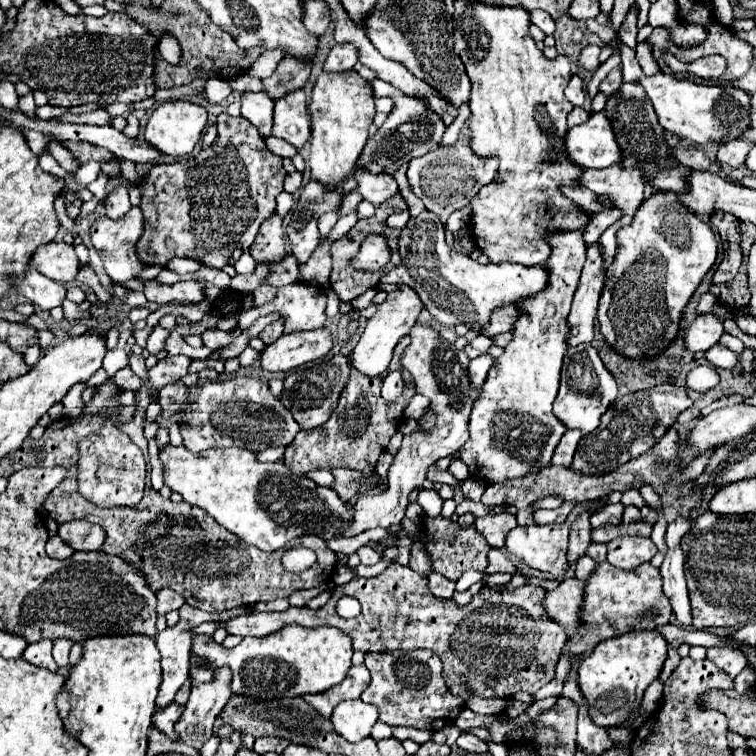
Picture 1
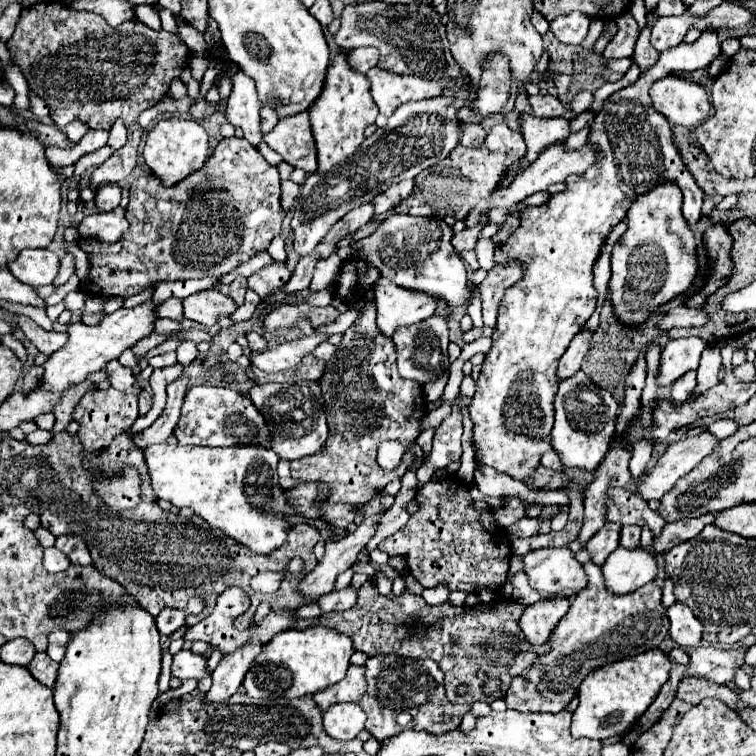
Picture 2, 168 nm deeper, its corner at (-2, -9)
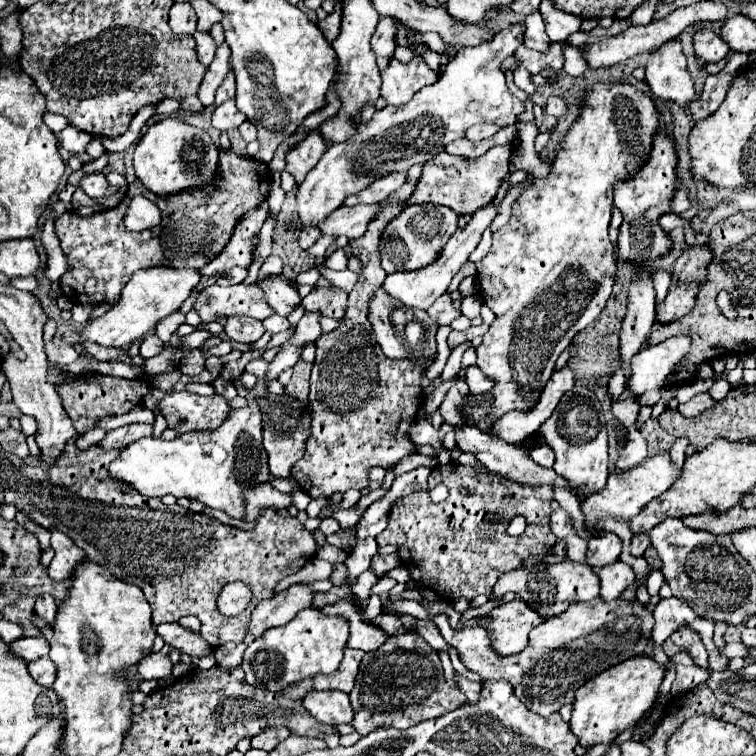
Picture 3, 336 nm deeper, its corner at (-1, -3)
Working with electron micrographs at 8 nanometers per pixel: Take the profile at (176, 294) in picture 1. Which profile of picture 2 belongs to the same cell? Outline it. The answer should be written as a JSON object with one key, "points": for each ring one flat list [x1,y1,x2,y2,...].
{"points":[[201,290,183,300,183,314,189,320,195,320,203,326,213,326,217,316,229,316,235,310,231,296,225,296,217,290]]}

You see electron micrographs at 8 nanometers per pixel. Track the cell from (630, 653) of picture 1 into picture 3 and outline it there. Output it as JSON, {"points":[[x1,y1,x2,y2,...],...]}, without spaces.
{"points":[[636,656,608,668,576,692,574,710,570,718,570,730,578,738,580,746,596,746,614,742,616,736,628,728,634,728,646,712,652,710,658,688,664,680,664,668,648,656]]}

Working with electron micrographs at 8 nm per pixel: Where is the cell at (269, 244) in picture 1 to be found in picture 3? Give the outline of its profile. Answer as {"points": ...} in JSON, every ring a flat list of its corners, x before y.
{"points":[[270,276,268,280,258,282,258,286,266,292,268,304,280,316,288,316,302,302,302,298,296,292,296,288,292,288,284,276]]}

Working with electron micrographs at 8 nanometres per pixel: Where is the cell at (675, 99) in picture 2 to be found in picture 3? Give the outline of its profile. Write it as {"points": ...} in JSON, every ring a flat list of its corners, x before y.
{"points":[[668,40,662,48,650,54,646,64,646,82,658,98,678,102,680,106,688,106,698,96,686,70,686,56,680,40]]}

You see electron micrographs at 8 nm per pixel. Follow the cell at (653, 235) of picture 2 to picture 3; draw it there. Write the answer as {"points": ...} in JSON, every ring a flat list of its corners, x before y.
{"points":[[658,130,654,134,654,148,650,150,650,160,632,176,630,180,614,184,614,206,622,212,624,220,618,236,618,256,630,260,656,260,670,252,672,240,658,226,658,218,670,210,670,202,676,192,676,146,674,142]]}

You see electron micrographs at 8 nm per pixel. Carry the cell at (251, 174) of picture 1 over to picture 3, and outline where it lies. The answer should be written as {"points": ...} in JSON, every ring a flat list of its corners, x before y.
{"points":[[234,152,220,154,220,178,226,186,218,192,206,188,192,194,178,194,168,200,160,198,158,208,162,212,162,222,142,232,128,232,124,228,124,212,130,204,128,196,124,196,116,208,92,216,80,216,76,212,58,216,54,220,56,236,68,262,68,270,60,278,62,296,82,306,118,302,122,288,136,270,152,266,204,268,222,252,242,214,268,198,272,180,266,164,252,158,238,158]]}

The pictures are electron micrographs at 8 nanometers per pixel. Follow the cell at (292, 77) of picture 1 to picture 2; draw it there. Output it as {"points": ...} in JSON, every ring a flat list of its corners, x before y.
{"points":[[265,104,263,108,261,108,261,131,269,132,269,130,273,130,273,126,279,122,279,116,275,114,275,108,273,106,269,106,269,104]]}

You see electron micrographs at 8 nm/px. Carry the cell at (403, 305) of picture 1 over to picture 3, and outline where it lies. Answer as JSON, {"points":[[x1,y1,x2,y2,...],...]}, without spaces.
{"points":[[494,204,480,208,480,210,470,218,470,222,468,222,468,226,466,226,464,230,452,234,452,238,450,238,448,244,442,248,442,252,438,254,438,260,434,260,434,264,428,264,426,268,420,268,420,270,414,270,414,272,394,272,394,274,388,274,386,280,384,280,384,290,386,290,390,296,394,296,394,298,398,298,400,302,404,302,406,306,414,306,414,308,426,310,430,304,434,304,436,298,440,298,440,296,448,290,454,274,456,274,456,272,460,270,460,266,468,260,470,252,474,252,474,248,478,246,478,242,480,242,480,238,482,238,482,232,486,230,486,226,492,224,494,214,496,214,496,206,494,206]]}

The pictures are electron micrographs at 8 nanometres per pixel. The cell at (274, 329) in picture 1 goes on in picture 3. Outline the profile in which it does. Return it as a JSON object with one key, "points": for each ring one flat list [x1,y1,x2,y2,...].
{"points":[[228,316,224,324,224,334,236,342,256,342,264,334,264,326,258,320,246,316]]}

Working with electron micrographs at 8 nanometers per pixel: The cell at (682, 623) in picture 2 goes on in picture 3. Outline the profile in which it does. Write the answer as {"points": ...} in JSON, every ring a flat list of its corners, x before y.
{"points":[[680,628,678,632,674,632,670,636,670,640,674,644,678,644,684,652,688,652,692,656,692,660,700,666,700,668,708,668,708,652,704,648,704,644,700,642,700,636,696,632,692,632,690,628]]}

